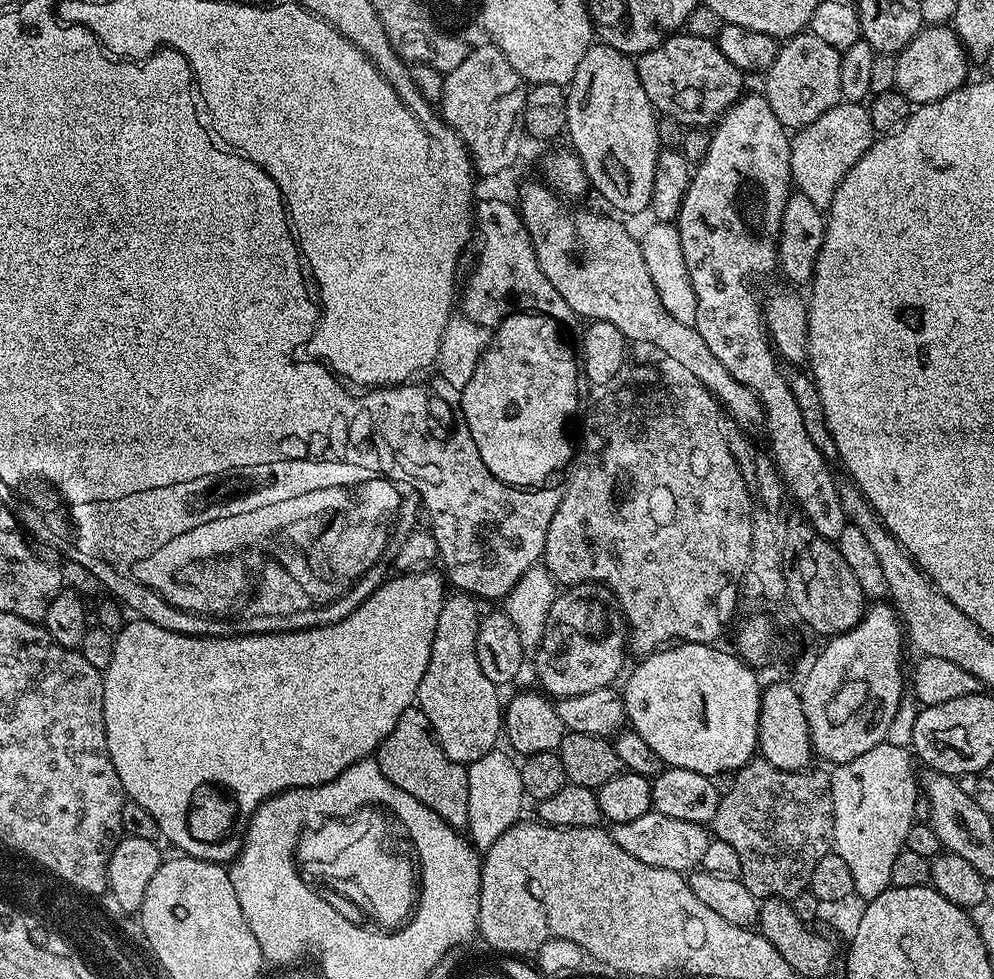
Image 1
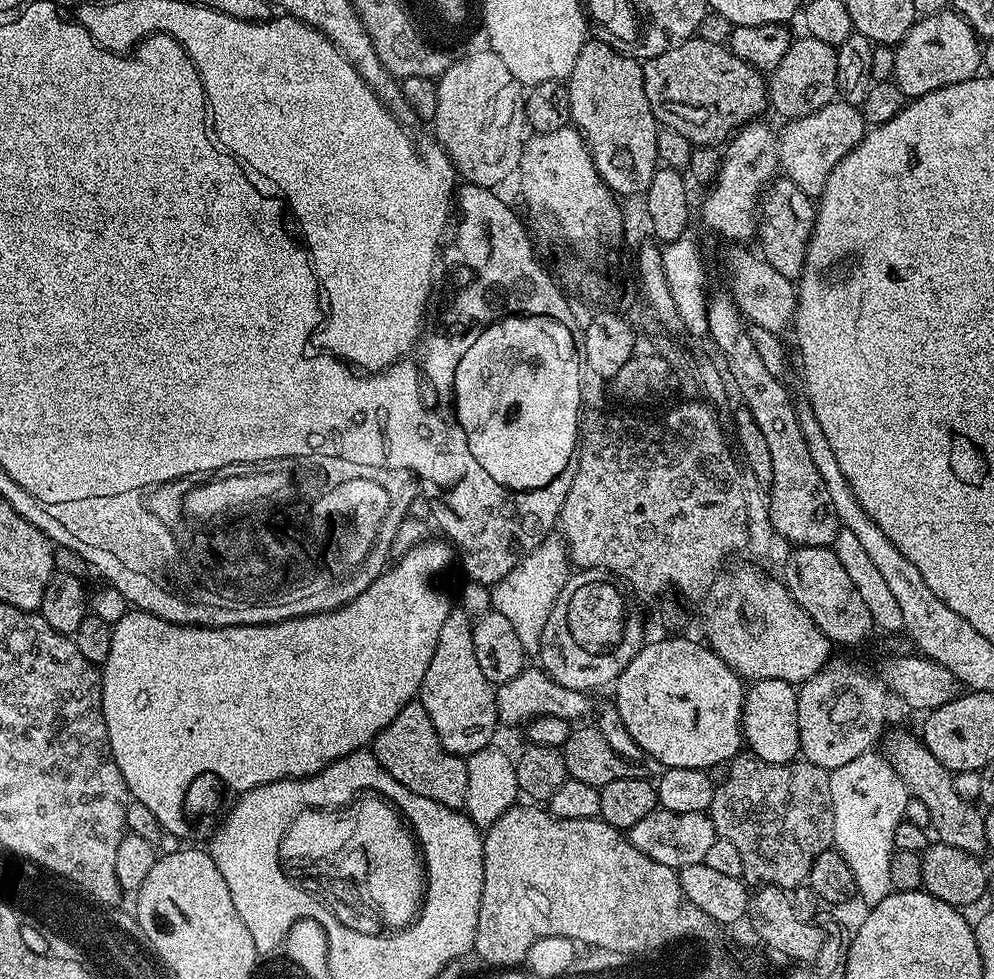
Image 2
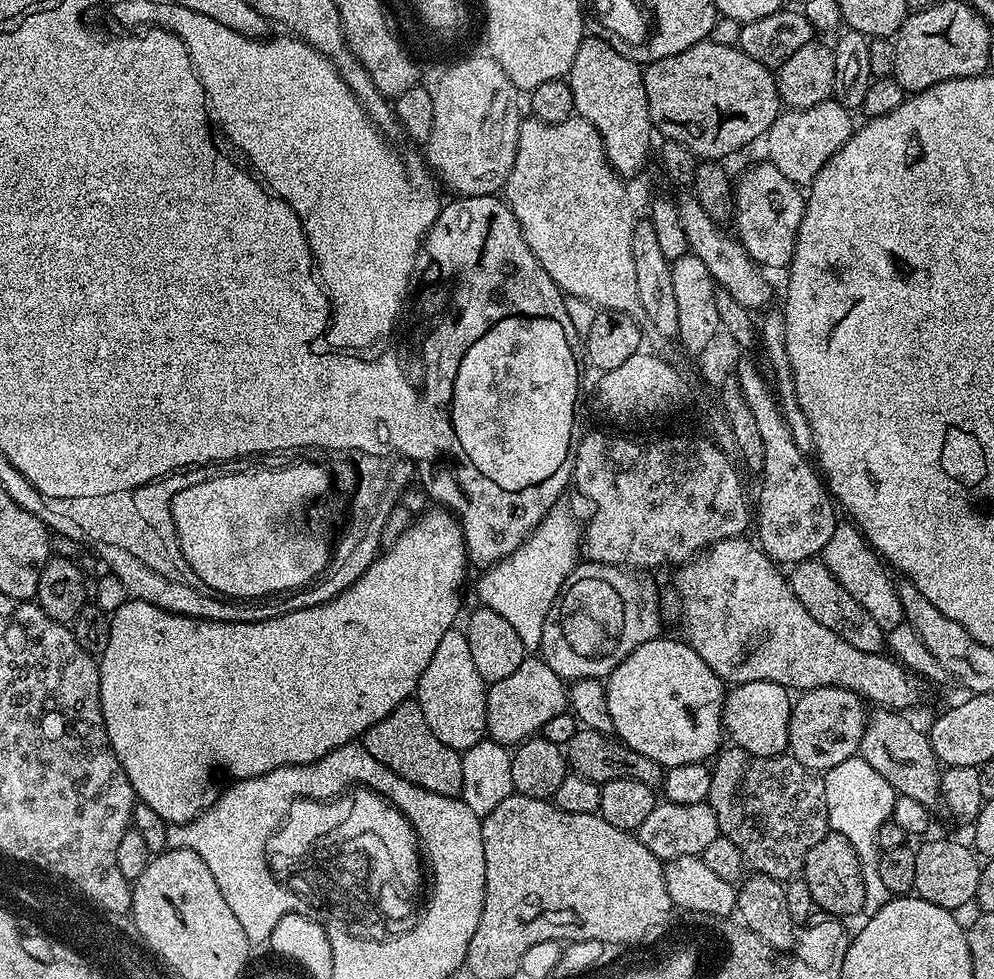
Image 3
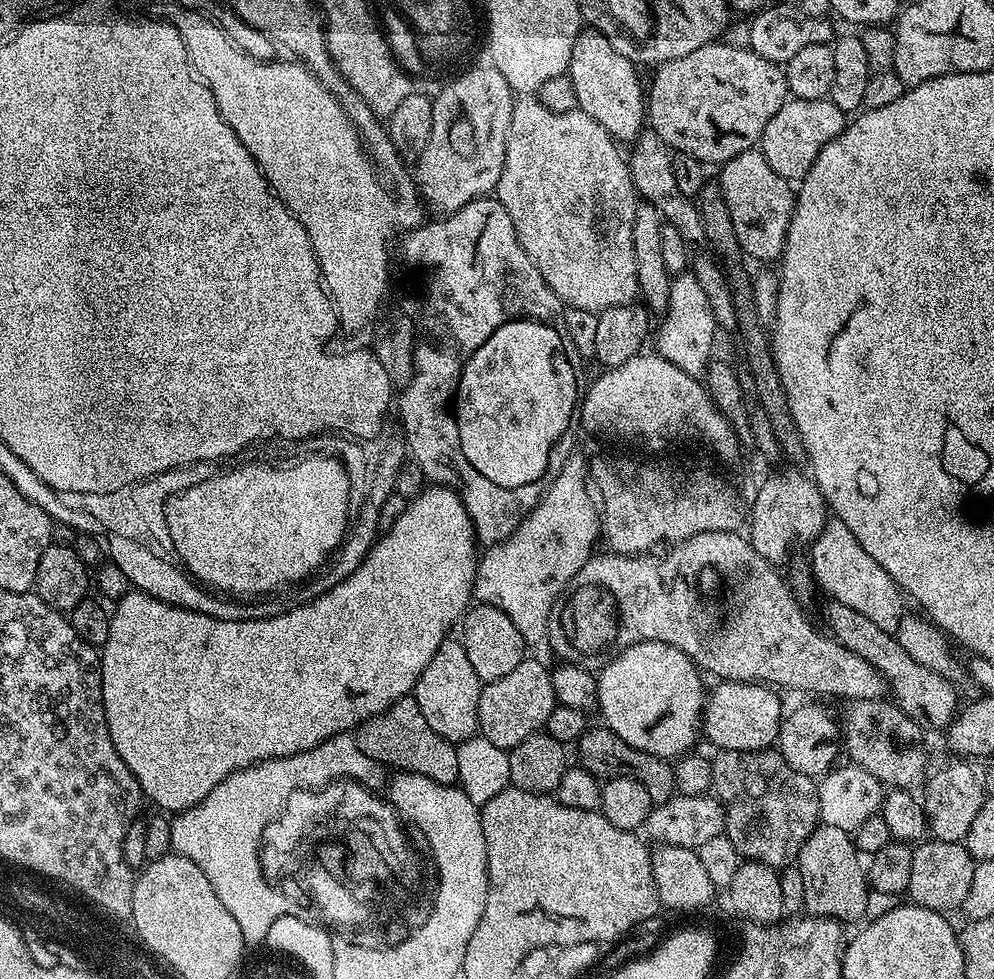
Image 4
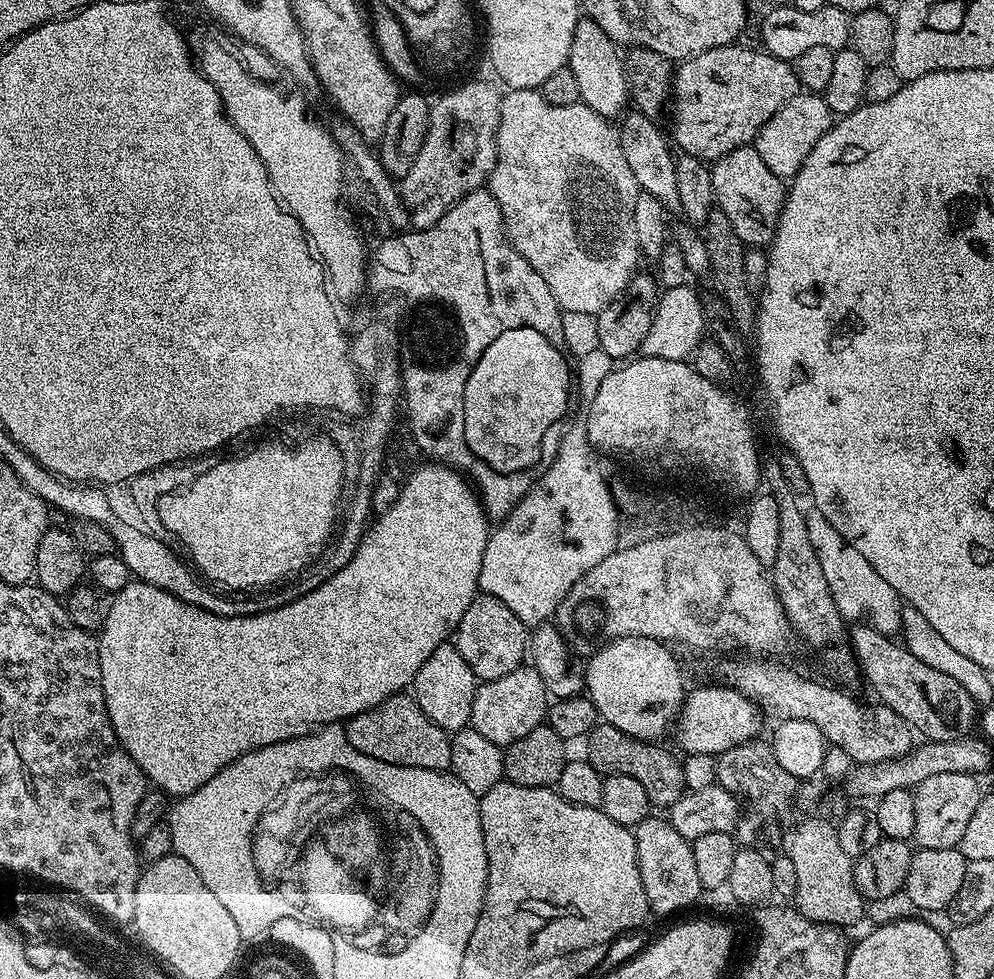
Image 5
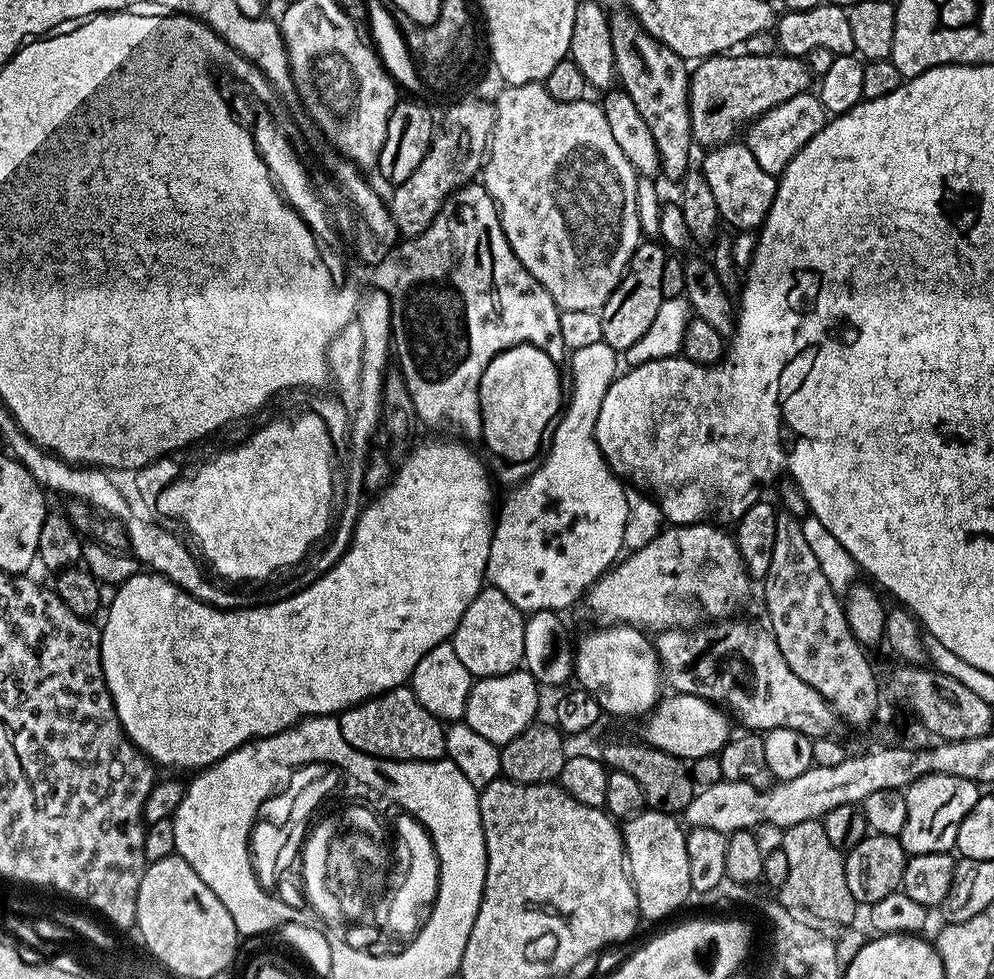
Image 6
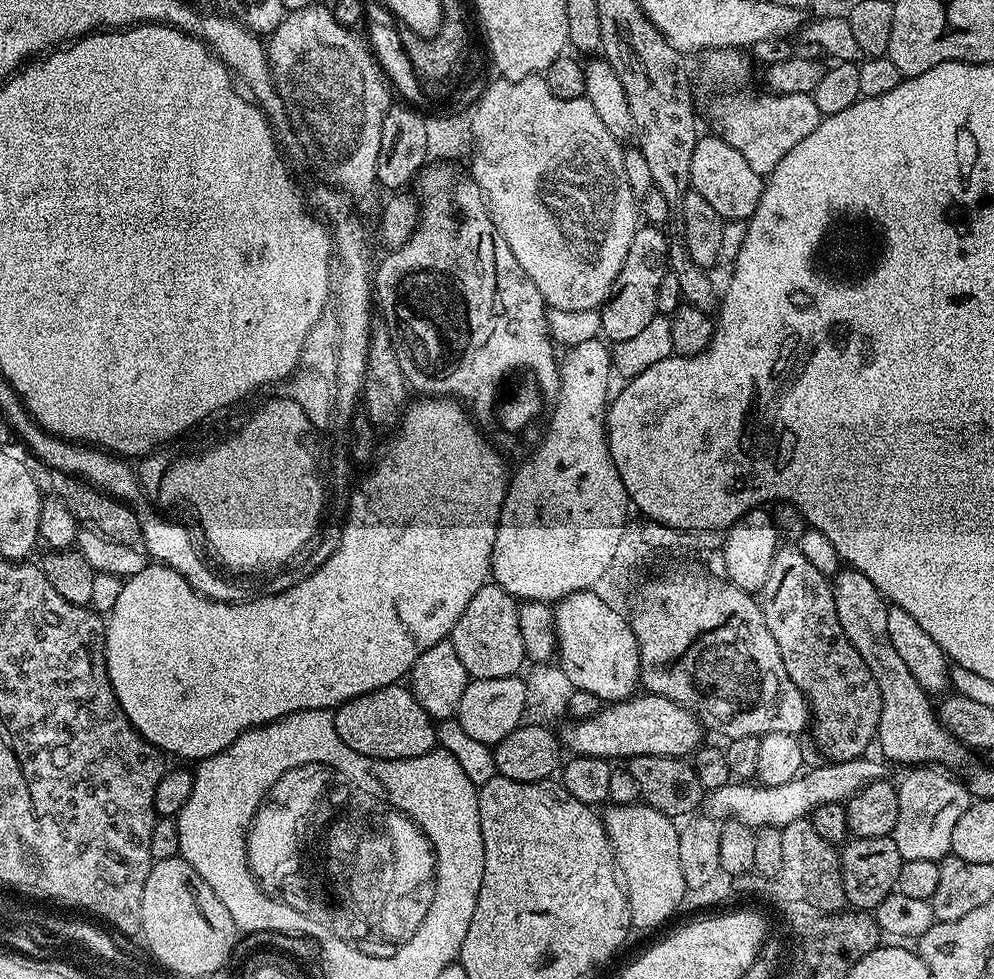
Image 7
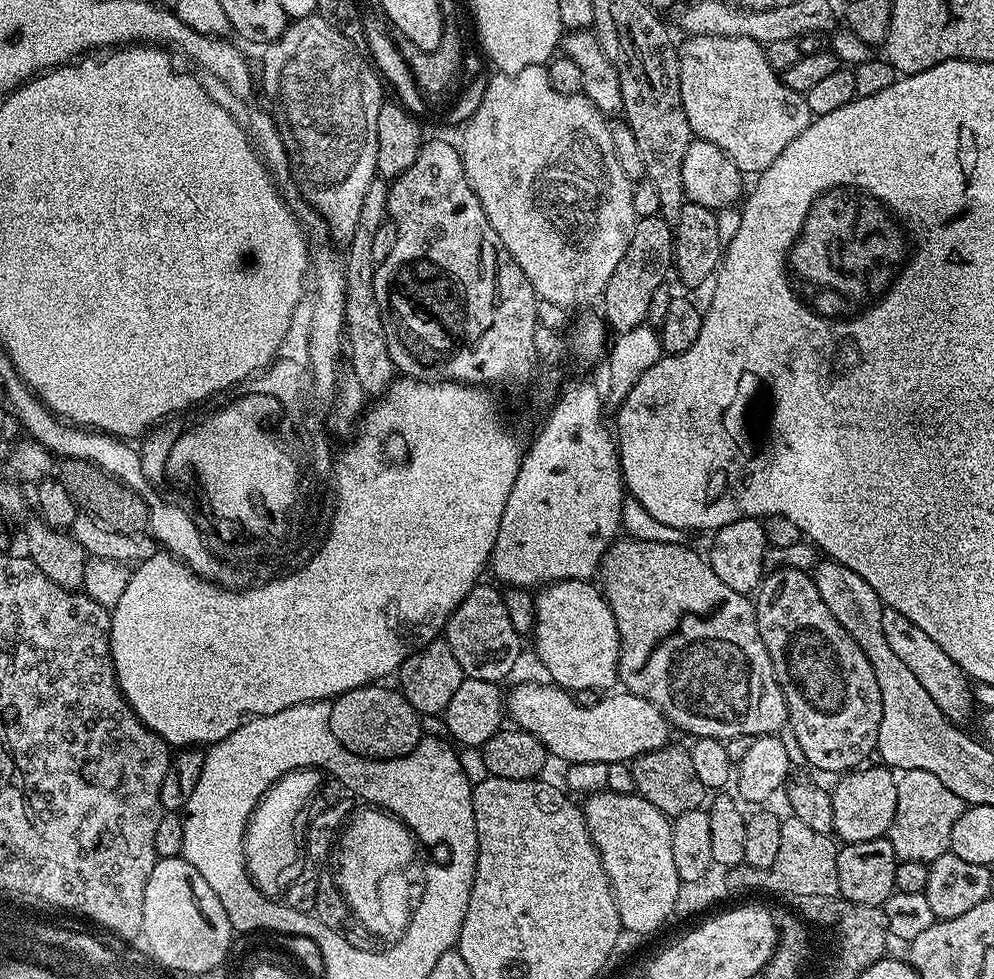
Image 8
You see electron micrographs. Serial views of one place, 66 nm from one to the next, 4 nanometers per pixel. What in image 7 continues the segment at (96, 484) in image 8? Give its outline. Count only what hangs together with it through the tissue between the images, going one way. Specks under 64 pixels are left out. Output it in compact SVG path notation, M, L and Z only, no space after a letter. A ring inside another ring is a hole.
M30 456L24 460L26 470L29 471L30 478L34 481L41 495L57 495L66 506L70 507L70 512L74 514L79 523L98 528L108 539L115 540L122 545L139 547L143 541L141 534L141 517L134 514L135 509L127 503L110 497L96 489L84 480L76 476L67 475L65 472L55 471L47 468L39 459Z

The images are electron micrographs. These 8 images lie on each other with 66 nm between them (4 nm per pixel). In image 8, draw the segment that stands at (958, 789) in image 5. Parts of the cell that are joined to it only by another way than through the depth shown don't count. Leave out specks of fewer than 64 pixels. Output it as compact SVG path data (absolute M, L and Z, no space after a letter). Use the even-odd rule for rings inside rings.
M926 770L904 772L896 781L896 789L898 802L886 839L894 846L897 861L925 863L937 860L943 852L949 851L954 822L958 822L966 807L964 801Z

